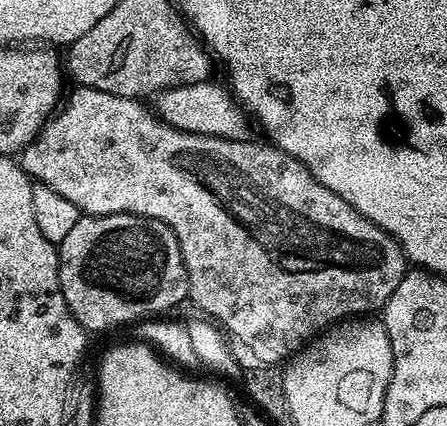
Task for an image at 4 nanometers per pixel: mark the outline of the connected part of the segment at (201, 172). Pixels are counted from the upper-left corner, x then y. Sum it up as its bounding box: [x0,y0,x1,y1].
[18,87,410,363]

